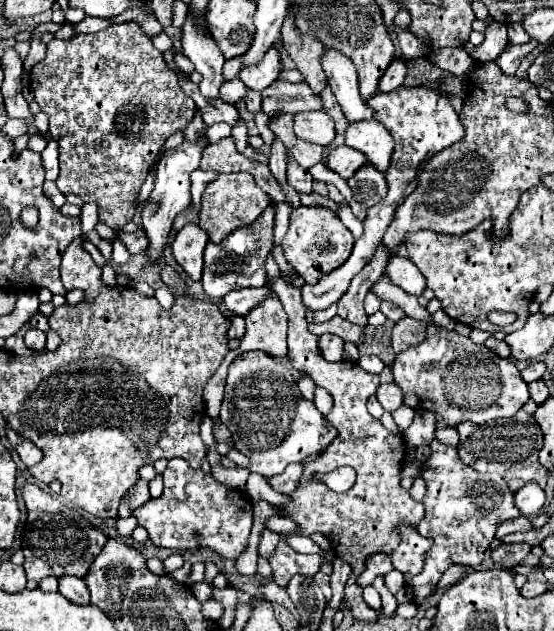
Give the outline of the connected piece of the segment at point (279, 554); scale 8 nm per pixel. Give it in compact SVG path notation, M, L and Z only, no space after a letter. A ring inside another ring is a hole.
M280 541L276 545L274 555L270 557L272 581L280 587L286 587L288 581L298 573L306 575L306 577L314 577L320 571L320 563L322 563L320 555L296 553L292 547L288 547L284 541Z

